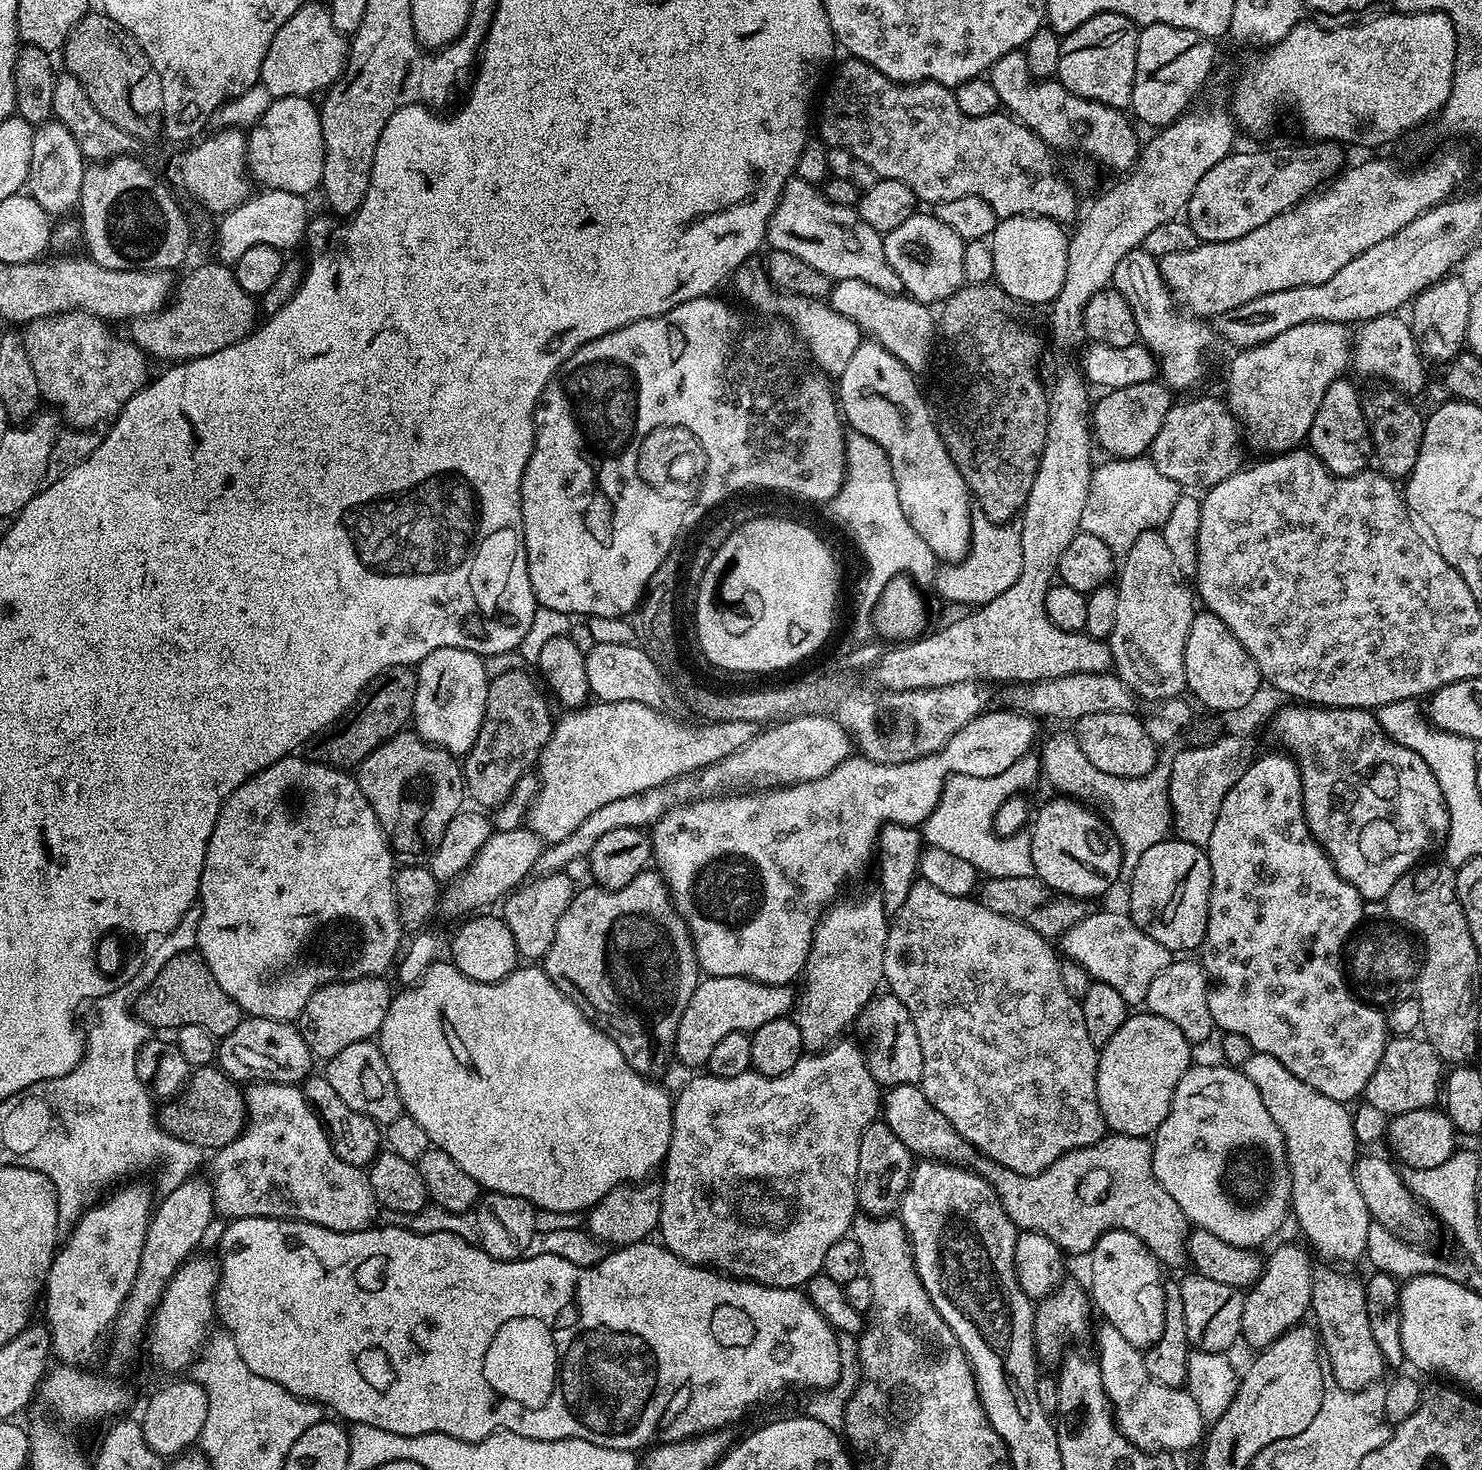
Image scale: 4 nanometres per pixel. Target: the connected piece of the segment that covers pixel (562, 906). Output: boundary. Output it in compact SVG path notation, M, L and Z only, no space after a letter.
M565 871L552 872L549 876L536 876L520 885L503 901L502 918L506 926L510 926L510 934L514 934L514 946L525 961L543 961L550 950L550 942L554 942L554 930L558 930L558 920L566 914L566 906L570 906L573 896L578 891Z

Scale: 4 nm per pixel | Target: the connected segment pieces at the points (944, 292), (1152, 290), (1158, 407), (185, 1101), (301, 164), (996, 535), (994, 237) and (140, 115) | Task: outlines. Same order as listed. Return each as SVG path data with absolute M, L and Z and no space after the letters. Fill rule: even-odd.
M917 214L906 218L898 230L890 230L884 236L886 262L890 262L894 274L902 278L904 292L919 304L929 306L939 305L965 287L962 274L962 250L965 243L962 238L958 238L958 234L954 234L954 230L950 230L950 226L938 222L934 214Z
M1143 247L1130 250L1118 266L1114 266L1111 287L1121 292L1134 314L1139 343L1151 350L1158 361L1158 376L1169 389L1188 388L1204 376L1208 368L1208 328L1203 319L1188 314L1176 316L1177 305L1164 282L1157 257Z
M1153 382L1113 388L1105 391L1100 401L1095 401L1090 412L1090 431L1095 443L1108 451L1112 458L1142 456L1151 449L1158 429L1162 427L1162 418L1171 410L1174 397L1163 383Z
M216 1066L195 1069L178 1095L165 1104L168 1105L164 1109L161 1107L158 1112L158 1119L164 1129L174 1138L205 1150L221 1148L238 1138L248 1119L241 1085Z
M278 96L273 99L272 105L264 116L259 117L253 124L248 137L248 174L264 188L274 190L290 190L301 194L317 191L320 188L320 179L324 169L324 139L322 138L322 122L320 109L307 96Z
M976 510L972 514L972 541L968 553L961 560L937 567L934 585L936 584L937 594L952 604L979 606L1010 590L1012 580L1008 578L1015 578L1021 570L1022 546L1019 527L1008 522L994 524L990 518L986 518L984 512ZM1000 575L1008 577L1005 580L996 580L996 576Z
M1006 216L997 219L990 237L994 250L995 283L1013 301L1051 305L1066 282L1069 233L1055 220L1044 216Z
M89 11L68 36L62 49L63 56L63 67L82 82L82 90L86 90L102 118L114 122L118 130L136 142L158 136L162 128L162 82L150 58L146 58L138 42L118 26L118 22L104 15L103 11Z

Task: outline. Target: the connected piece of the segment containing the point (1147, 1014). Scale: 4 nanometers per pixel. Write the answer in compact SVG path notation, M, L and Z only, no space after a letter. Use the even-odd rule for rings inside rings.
M1147 1010L1133 1011L1118 1026L1114 1038L1106 1042L1096 1057L1096 1089L1098 1090L1098 1106L1104 1115L1105 1125L1113 1133L1121 1136L1151 1137L1166 1122L1166 1114L1170 1114L1170 1106L1174 1098L1174 1090L1178 1082L1193 1067L1193 1045L1184 1037L1182 1030L1174 1026L1174 1022L1166 1022L1158 1014Z

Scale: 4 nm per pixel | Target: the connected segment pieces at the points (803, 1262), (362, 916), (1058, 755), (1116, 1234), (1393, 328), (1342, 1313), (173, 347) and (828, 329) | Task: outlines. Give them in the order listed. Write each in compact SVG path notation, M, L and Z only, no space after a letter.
M837 1039L823 1052L801 1056L800 1061L781 1076L763 1076L751 1070L734 1078L703 1074L694 1077L680 1093L675 1093L672 1105L672 1145L662 1165L664 1180L660 1190L658 1236L665 1248L669 1248L688 1264L707 1266L733 1278L752 1280L755 1284L775 1288L800 1288L807 1285L810 1278L821 1275L826 1262L826 1250L830 1250L838 1238L849 1235L852 1217L857 1215L856 1179L860 1139L882 1112L882 1088L870 1074L865 1049L861 1045L859 1048L852 1040L844 1039Z
M293 754L283 756L278 762L266 766L257 776L251 776L246 782L242 782L242 786L238 786L238 790L230 794L228 801L220 808L220 817L206 846L206 862L202 866L198 897L200 921L196 948L200 957L210 966L210 974L214 974L218 986L222 986L224 993L236 1002L241 1013L292 1022L302 1014L310 994L314 994L317 988L337 980L384 976L387 968L393 967L402 948L402 923L401 907L396 898L392 856L394 857L394 849L384 835L366 794L362 794L362 790L356 785L355 775L347 771L331 768L328 764L320 764L311 758L303 760L300 754Z
M1075 731L1058 732L1046 741L1041 750L1041 773L1054 787L1064 791L1068 796L1086 796L1093 793L1096 797L1105 800L1108 806L1108 824L1113 836L1120 844L1120 853L1123 860L1119 866L1119 881L1131 883L1133 868L1138 861L1158 842L1166 840L1172 832L1172 807L1169 804L1169 776L1172 769L1171 753L1161 751L1157 755L1154 770L1138 778L1119 778L1114 774L1103 773L1083 753L1078 745Z
M1111 1228L1108 1232L1102 1233L1091 1250L1090 1259L1092 1259L1090 1300L1095 1311L1097 1308L1104 1315L1106 1323L1114 1326L1114 1330L1118 1330L1118 1334L1122 1334L1122 1338L1126 1338L1130 1346L1141 1350L1154 1346L1154 1342L1162 1338L1164 1329L1164 1280L1162 1275L1160 1276L1162 1271L1160 1261L1138 1237L1121 1228Z
M1399 315L1379 316L1373 320L1365 320L1354 332L1350 344L1350 364L1364 376L1373 376L1373 381L1383 382L1401 394L1423 393L1426 388L1424 380L1425 357L1422 355L1416 337L1407 319L1399 320Z
M1324 1266L1312 1277L1312 1307L1311 1315L1316 1315L1314 1321L1318 1329L1318 1340L1322 1345L1323 1355L1326 1357L1327 1367L1330 1369L1330 1380L1340 1387L1341 1393L1363 1392L1371 1389L1372 1384L1386 1371L1384 1355L1378 1350L1378 1342L1374 1342L1374 1330L1370 1330L1370 1318L1366 1314L1366 1294L1364 1280L1361 1277L1347 1276L1347 1271L1336 1266Z
M200 264L181 280L179 277L168 303L160 311L131 321L130 339L153 361L197 360L246 339L257 327L256 316L257 297L238 286L235 271L229 265Z
M749 262L744 264L734 273L736 292L752 308L757 308L764 314L775 314L791 324L796 335L804 341L809 356L812 357L817 368L832 378L839 378L842 370L850 363L854 350L862 343L862 333L859 326L850 322L850 318L842 318L832 309L832 305L823 299L788 295L786 292L777 291L768 279L763 263Z

